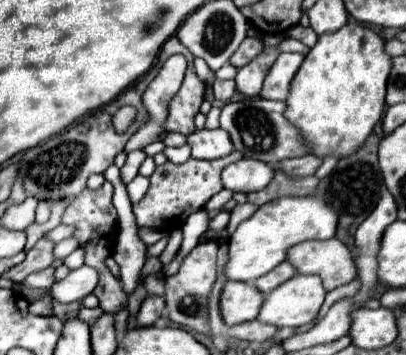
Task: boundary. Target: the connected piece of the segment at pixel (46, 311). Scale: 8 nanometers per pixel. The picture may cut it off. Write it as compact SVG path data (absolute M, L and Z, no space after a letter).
M44 298L44 300L40 300L40 302L32 302L30 306L28 306L28 310L32 312L32 314L42 314L42 316L50 316L52 314L52 298Z

